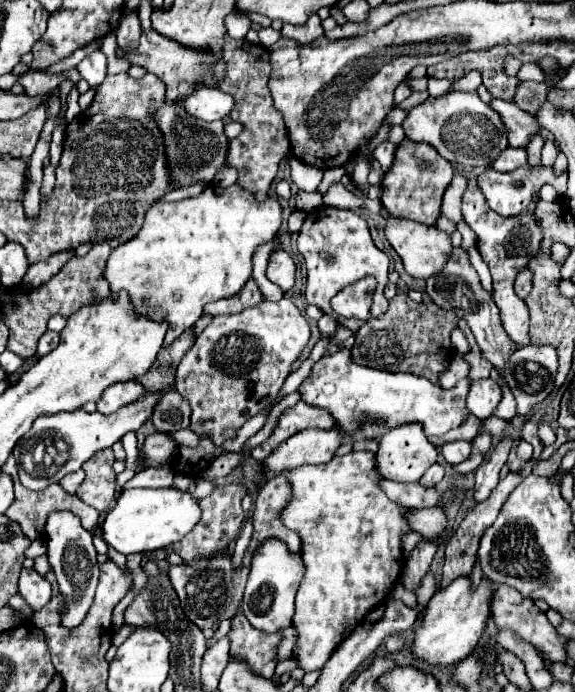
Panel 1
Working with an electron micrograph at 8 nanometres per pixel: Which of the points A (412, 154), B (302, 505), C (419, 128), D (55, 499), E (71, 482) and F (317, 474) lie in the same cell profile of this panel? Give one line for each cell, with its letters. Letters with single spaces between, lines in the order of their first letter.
A
B F
C
D
E

